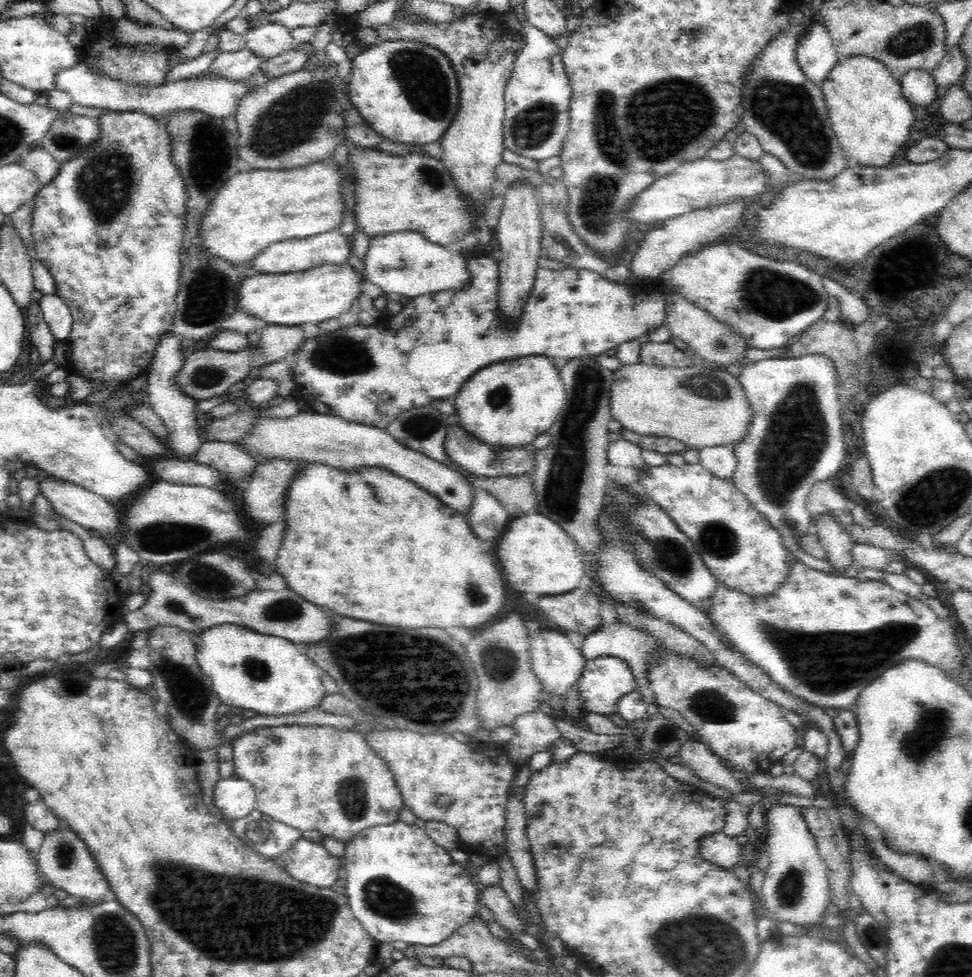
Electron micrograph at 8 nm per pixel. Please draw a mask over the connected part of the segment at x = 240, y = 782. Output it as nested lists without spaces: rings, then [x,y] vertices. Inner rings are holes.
[[[220,779],[215,786],[214,802],[227,821],[250,814],[256,808],[256,799],[254,785],[244,779]]]

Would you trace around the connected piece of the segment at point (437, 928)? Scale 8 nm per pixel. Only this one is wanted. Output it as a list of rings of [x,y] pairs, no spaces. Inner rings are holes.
[[[398,820],[393,823],[371,826],[370,828],[364,829],[362,832],[358,832],[354,838],[346,842],[343,856],[344,865],[342,866],[347,870],[345,877],[347,883],[344,893],[349,898],[349,905],[354,916],[361,922],[361,925],[378,944],[382,942],[392,943],[400,940],[400,942],[406,942],[408,945],[434,946],[440,944],[440,942],[444,942],[448,936],[452,936],[452,934],[454,934],[458,928],[462,928],[464,924],[468,924],[474,916],[480,915],[480,904],[482,903],[479,897],[480,885],[472,882],[471,874],[466,871],[464,865],[454,862],[454,859],[450,856],[450,853],[448,853],[448,849],[432,841],[428,833],[426,833],[426,829],[417,826],[415,823],[406,823]]]

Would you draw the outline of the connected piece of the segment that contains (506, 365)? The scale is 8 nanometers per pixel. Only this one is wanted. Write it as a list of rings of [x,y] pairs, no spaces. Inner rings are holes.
[[[528,355],[493,362],[477,370],[455,394],[458,424],[474,437],[496,447],[526,447],[544,432],[548,432],[567,400],[566,389],[554,360],[544,355]]]

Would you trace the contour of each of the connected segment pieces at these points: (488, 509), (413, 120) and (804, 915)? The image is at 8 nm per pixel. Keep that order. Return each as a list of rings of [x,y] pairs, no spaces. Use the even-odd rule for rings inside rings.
[[[476,488],[467,520],[478,539],[496,542],[506,532],[512,519],[494,495]]]
[[[392,40],[366,47],[351,60],[349,102],[386,141],[422,146],[441,140],[459,107],[460,86],[450,59],[430,45]]]
[[[776,804],[764,813],[767,820],[767,850],[769,866],[765,871],[760,899],[765,916],[776,924],[791,922],[805,930],[820,928],[824,912],[831,909],[828,867],[818,852],[814,835],[808,828],[800,806]]]

